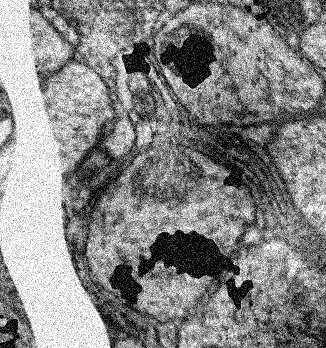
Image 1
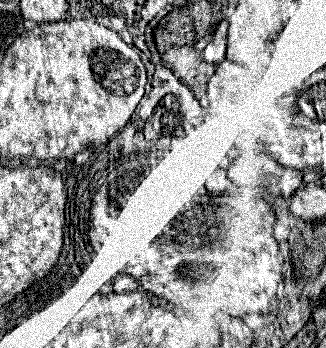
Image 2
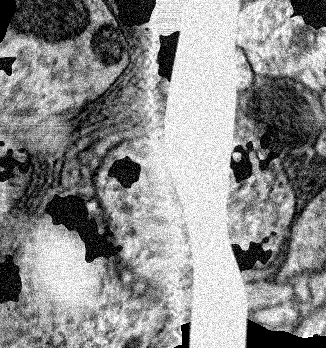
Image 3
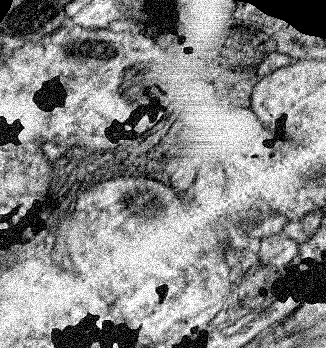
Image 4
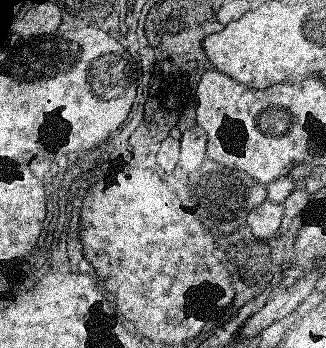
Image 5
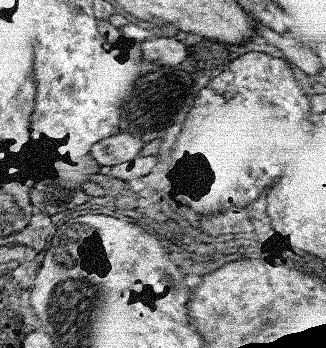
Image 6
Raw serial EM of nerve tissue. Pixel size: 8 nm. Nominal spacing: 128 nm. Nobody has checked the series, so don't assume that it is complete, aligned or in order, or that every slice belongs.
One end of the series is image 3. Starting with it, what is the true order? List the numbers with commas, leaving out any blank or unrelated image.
3, 6, 5, 4, 1, 2

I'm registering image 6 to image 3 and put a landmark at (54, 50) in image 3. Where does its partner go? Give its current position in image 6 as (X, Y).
(112, 289)

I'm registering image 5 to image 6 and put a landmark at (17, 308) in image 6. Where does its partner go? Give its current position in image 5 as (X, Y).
(83, 12)

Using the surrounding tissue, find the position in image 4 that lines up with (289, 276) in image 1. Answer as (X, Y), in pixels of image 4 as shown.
(8, 293)

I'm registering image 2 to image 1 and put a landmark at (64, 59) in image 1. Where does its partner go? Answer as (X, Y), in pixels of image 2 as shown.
(228, 56)

